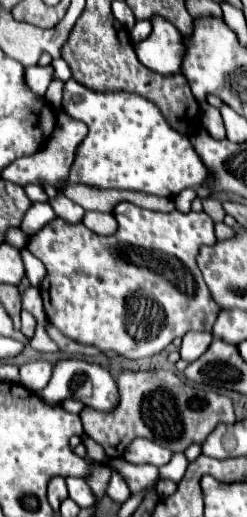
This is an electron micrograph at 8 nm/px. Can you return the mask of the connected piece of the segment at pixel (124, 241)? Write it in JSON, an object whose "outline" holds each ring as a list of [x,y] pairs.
{"outline":[[[118,203],[114,207],[114,215],[118,221],[118,231],[114,235],[96,235],[84,223],[68,223],[56,217],[28,239],[26,249],[46,267],[46,277],[40,283],[40,293],[48,321],[56,325],[66,337],[78,343],[94,345],[104,353],[114,351],[126,359],[156,355],[168,347],[172,339],[182,337],[190,329],[212,331],[220,307],[214,303],[200,275],[200,269],[196,267],[196,255],[200,245],[216,243],[214,221],[204,211],[160,213],[136,207],[132,203]]]}

